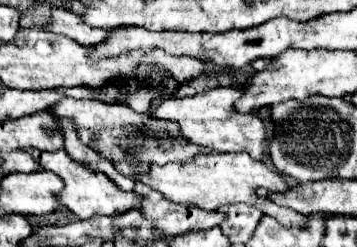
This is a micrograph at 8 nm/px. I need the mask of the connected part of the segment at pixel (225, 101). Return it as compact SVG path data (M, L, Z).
M226 87L226 89L210 89L194 97L186 99L166 99L154 113L152 117L158 119L174 119L180 123L182 135L200 145L208 147L214 151L244 151L256 161L264 161L268 157L268 147L264 145L266 139L266 127L264 121L260 119L258 111L250 113L240 113L236 109L236 101L244 95L240 87Z

